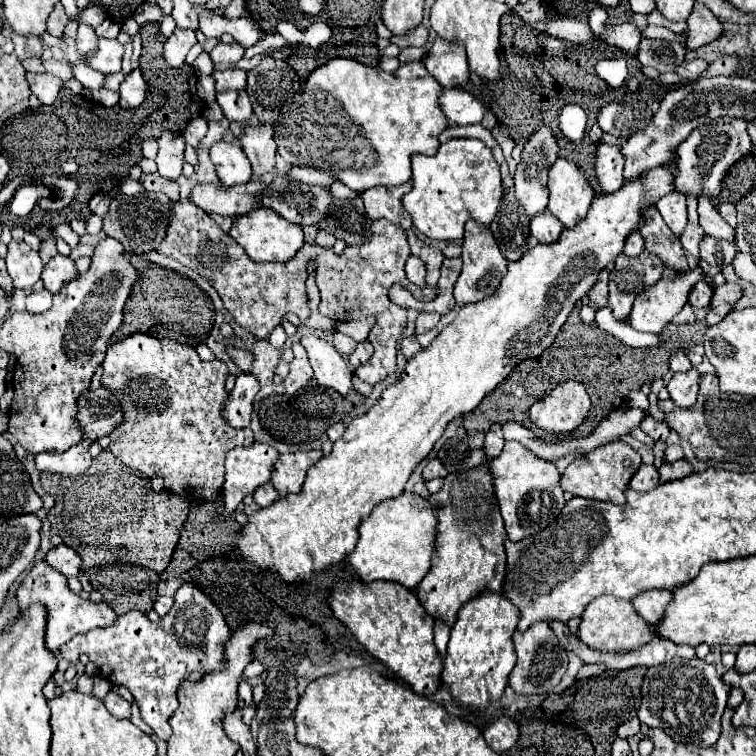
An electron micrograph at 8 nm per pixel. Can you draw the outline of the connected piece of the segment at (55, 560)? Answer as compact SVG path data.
M58 545L58 547L50 549L46 555L46 563L56 567L66 577L78 577L78 573L80 573L80 557L68 545Z

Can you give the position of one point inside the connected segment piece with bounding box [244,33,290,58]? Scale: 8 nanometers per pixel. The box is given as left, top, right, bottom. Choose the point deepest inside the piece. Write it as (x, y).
(274, 40)

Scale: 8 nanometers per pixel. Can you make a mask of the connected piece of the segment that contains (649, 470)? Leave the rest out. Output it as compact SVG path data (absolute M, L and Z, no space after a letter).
M640 465L636 475L630 481L630 489L634 491L652 491L654 487L660 485L660 475L654 465Z

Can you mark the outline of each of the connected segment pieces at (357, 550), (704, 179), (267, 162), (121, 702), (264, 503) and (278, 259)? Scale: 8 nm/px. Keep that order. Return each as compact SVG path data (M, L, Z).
M402 493L394 499L380 501L372 513L358 525L358 543L346 557L346 563L362 583L376 579L394 581L408 589L414 589L430 569L434 555L436 519L426 499L416 493Z
M710 119L708 123L696 127L684 143L680 143L676 151L676 175L674 185L682 193L694 193L694 195L708 195L716 197L722 189L722 179L730 165L734 165L738 159L748 155L752 149L752 141L746 133L746 119Z
M260 123L256 127L244 127L240 135L244 153L252 163L254 173L270 173L276 165L276 143L270 123Z
M112 691L106 695L104 705L106 705L106 709L108 709L112 715L116 715L116 717L122 717L122 719L128 719L128 717L130 717L130 703L128 703L126 699L122 699L120 695L112 693Z
M264 483L260 485L256 491L254 491L254 501L260 505L260 507L268 507L270 503L274 503L278 499L278 491L272 487L272 483Z
M254 209L246 215L240 215L234 219L234 225L230 229L230 237L244 247L250 259L254 261L266 261L266 263L286 263L290 261L298 249L304 245L304 233L298 223L290 223L282 219L278 213L272 213L270 209Z

